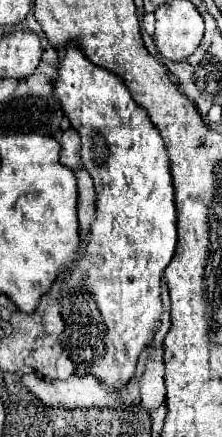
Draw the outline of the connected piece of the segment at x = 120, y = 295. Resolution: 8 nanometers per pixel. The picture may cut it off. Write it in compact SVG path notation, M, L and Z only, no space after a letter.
M69 42L61 54L59 54L59 66L57 66L57 78L53 80L53 96L57 98L61 110L65 112L65 116L69 118L71 126L79 132L81 136L81 158L83 158L83 166L85 170L91 174L95 188L97 188L97 218L91 226L89 232L89 242L83 248L81 258L75 262L75 268L71 268L71 276L67 274L65 280L61 282L61 316L65 322L65 330L63 330L63 342L65 342L65 354L75 362L75 366L79 368L79 374L97 374L97 378L101 378L101 382L109 388L109 390L119 390L123 388L131 376L135 374L135 364L139 354L143 352L145 346L151 344L153 334L159 326L159 316L161 316L161 276L165 266L171 262L173 252L175 252L175 244L177 244L177 228L175 228L175 190L173 190L173 180L171 180L171 168L169 168L169 156L167 150L163 146L163 138L157 132L157 128L151 124L149 116L145 114L145 110L131 98L125 82L113 74L111 70L99 68L93 62L87 60L87 56L81 52L81 48L75 42Z

